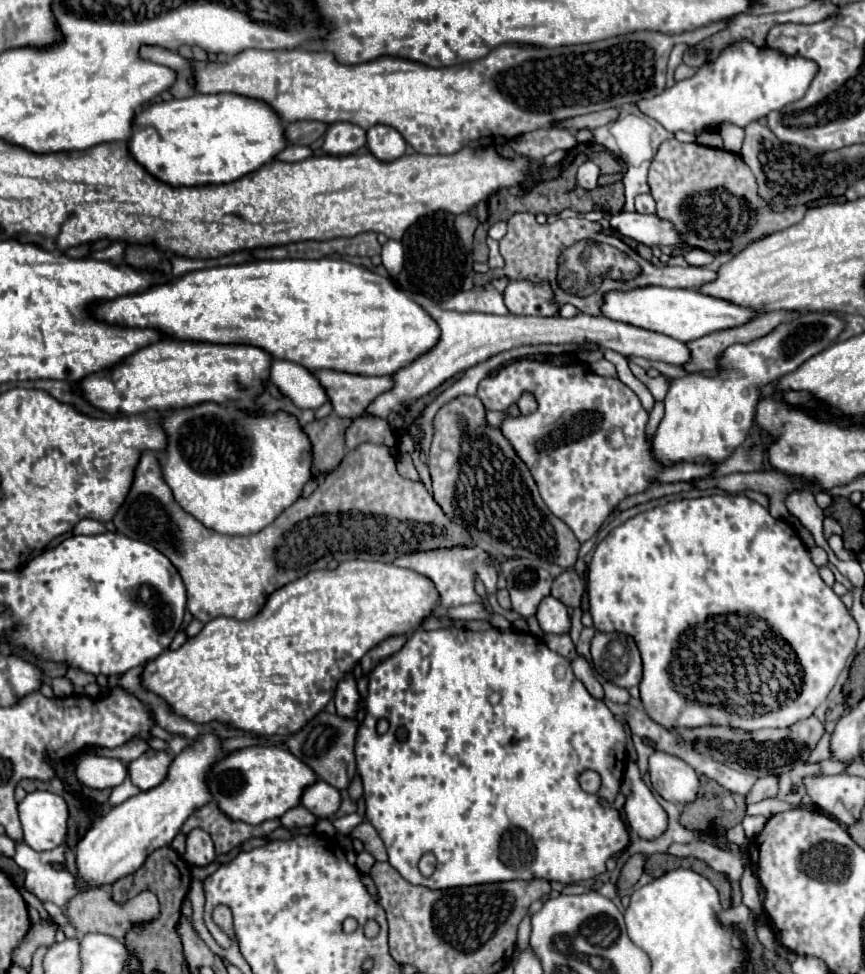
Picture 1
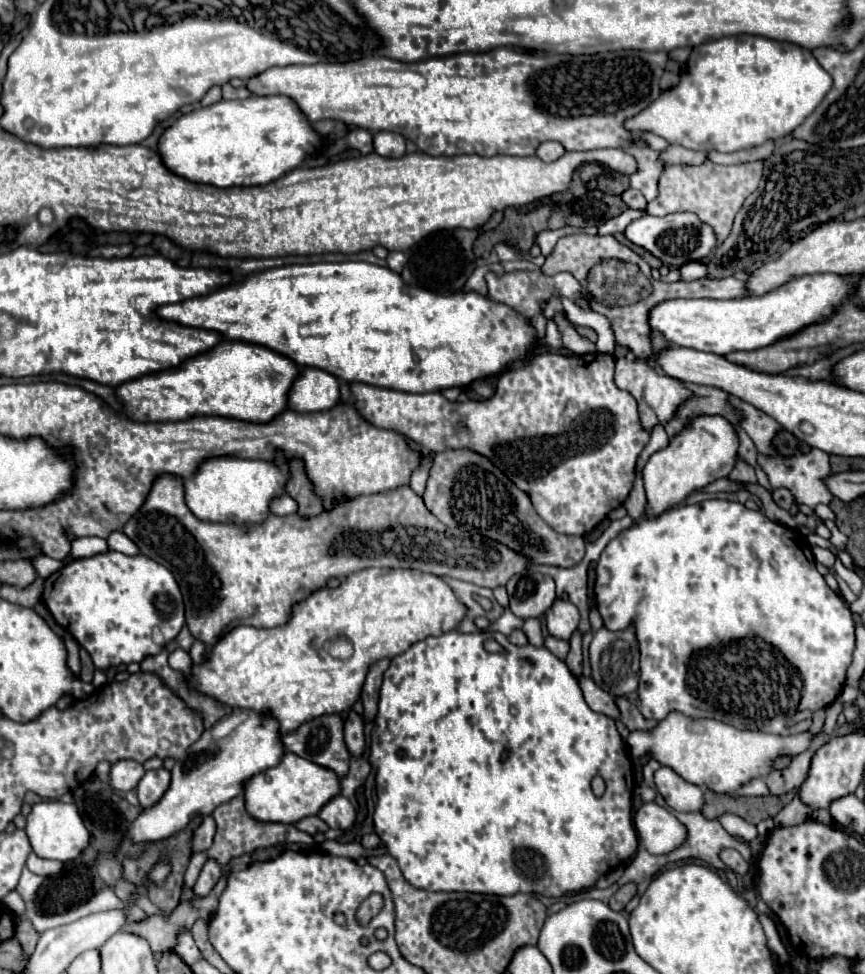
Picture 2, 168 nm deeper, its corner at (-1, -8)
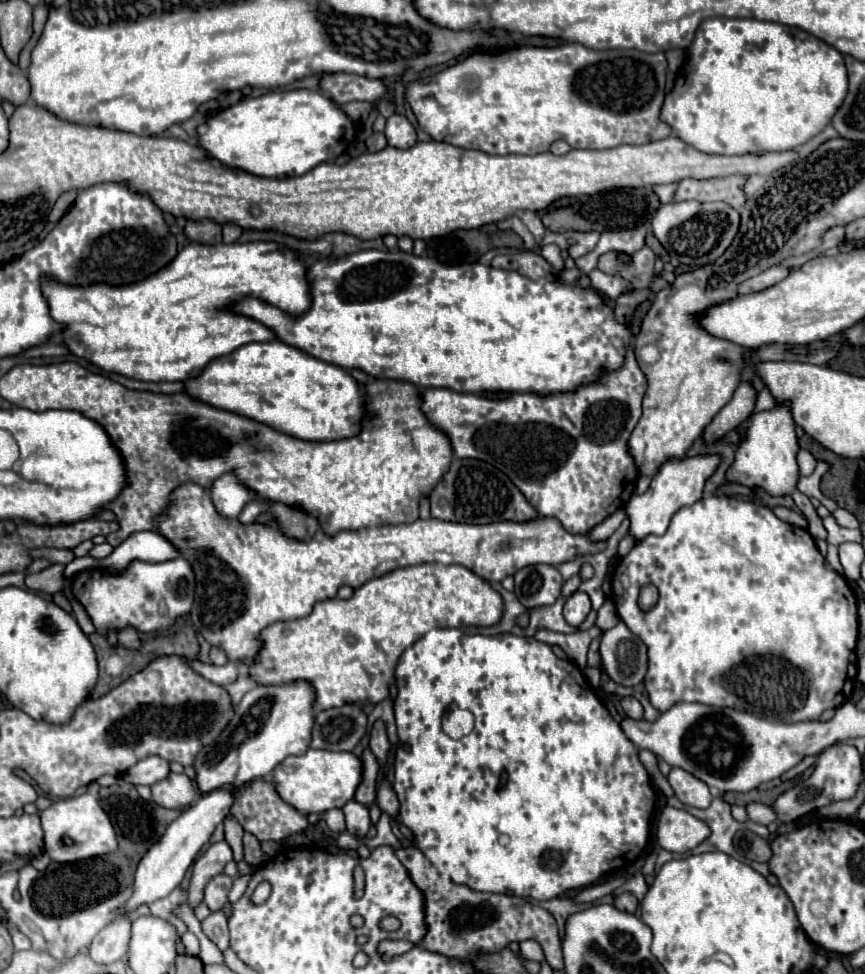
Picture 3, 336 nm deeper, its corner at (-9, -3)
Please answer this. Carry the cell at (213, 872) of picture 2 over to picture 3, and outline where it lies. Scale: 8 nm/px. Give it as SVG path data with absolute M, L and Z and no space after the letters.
M225 873L215 875L215 877L207 883L207 887L205 887L205 903L209 905L211 911L217 911L217 909L221 909L221 907L225 905L225 901L227 901L227 891L229 891L231 883L233 883L233 879L227 877Z

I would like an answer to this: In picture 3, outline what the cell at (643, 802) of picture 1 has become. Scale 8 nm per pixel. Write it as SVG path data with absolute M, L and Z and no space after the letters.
M663 807L657 819L657 843L671 853L685 853L709 837L709 827L685 809Z

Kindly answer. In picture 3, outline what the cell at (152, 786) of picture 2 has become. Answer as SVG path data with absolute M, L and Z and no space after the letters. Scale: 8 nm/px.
M169 773L163 781L151 787L153 801L167 809L181 809L195 801L195 787L183 773Z

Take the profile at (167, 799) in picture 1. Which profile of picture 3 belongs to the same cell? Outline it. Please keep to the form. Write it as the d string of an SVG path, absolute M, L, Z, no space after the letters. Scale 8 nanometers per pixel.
M305 681L297 683L287 683L279 687L261 687L257 685L251 689L243 701L235 709L235 717L229 721L229 725L221 731L221 735L211 743L205 745L193 763L195 769L195 787L201 797L209 795L215 789L233 789L237 785L245 785L257 777L267 777L275 765L279 765L285 757L289 755L301 755L307 751L309 737L311 737L311 727L313 727L313 689Z

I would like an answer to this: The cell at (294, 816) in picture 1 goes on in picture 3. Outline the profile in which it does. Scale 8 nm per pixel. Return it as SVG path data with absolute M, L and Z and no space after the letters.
M329 809L329 811L325 811L323 813L323 821L335 833L345 831L345 819L343 819L343 811L341 809Z

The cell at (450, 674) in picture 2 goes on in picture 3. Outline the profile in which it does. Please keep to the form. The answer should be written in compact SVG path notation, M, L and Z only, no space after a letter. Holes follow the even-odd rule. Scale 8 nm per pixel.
M439 627L429 631L417 643L413 643L399 659L395 669L395 683L399 695L395 699L395 719L399 747L395 751L395 781L393 791L399 799L397 823L407 825L415 835L417 849L429 859L433 869L451 879L457 885L467 885L477 891L493 893L511 893L519 897L533 897L537 901L547 901L563 895L569 889L583 889L593 885L601 875L611 869L621 869L623 865L633 865L649 839L649 813L653 809L655 793L649 785L649 775L641 761L637 759L637 747L625 737L617 721L611 717L609 709L603 707L597 693L591 689L583 671L575 667L569 659L559 659L553 655L547 643L535 641L533 637L517 637L511 633L499 635L467 635L459 629ZM455 695L463 695L463 709L469 709L475 715L475 727L467 737L451 739L441 729L441 717L449 703L455 701ZM605 709L605 715L603 715ZM507 773L507 781L501 785L501 775Z

